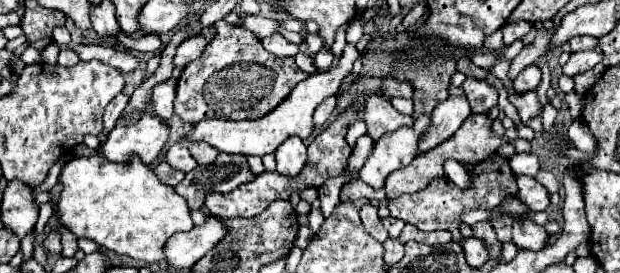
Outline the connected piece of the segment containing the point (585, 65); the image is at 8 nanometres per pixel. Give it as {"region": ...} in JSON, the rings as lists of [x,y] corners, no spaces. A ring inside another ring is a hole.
{"region":[[[598,47],[592,49],[592,51],[576,51],[576,53],[572,53],[570,61],[562,67],[562,71],[564,71],[564,75],[574,77],[578,73],[584,73],[584,71],[594,69],[602,61],[602,57],[604,55],[602,55],[602,51]]]}

